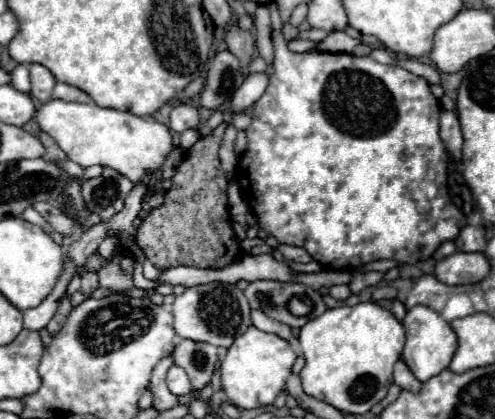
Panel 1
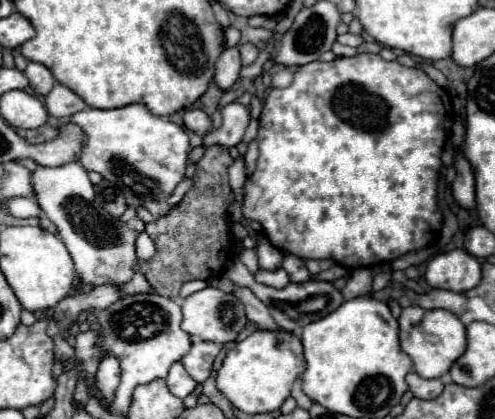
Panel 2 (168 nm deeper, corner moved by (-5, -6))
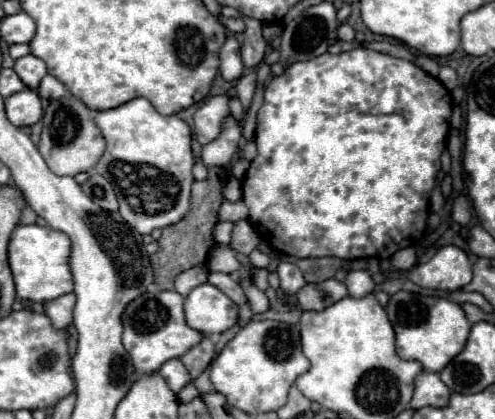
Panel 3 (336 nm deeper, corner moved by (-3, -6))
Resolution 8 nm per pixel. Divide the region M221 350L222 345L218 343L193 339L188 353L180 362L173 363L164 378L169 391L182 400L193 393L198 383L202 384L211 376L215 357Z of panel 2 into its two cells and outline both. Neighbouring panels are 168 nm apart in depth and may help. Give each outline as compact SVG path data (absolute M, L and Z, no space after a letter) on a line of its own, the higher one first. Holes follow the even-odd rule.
M193 339L188 353L180 359L180 362L185 367L185 371L189 373L189 376L197 384L202 384L211 376L211 371L214 370L215 357L221 350L222 345L218 343Z
M181 362L173 363L164 381L169 391L182 400L184 400L189 393L193 393L198 385L197 382L189 376L189 373L185 371L185 367L183 367Z

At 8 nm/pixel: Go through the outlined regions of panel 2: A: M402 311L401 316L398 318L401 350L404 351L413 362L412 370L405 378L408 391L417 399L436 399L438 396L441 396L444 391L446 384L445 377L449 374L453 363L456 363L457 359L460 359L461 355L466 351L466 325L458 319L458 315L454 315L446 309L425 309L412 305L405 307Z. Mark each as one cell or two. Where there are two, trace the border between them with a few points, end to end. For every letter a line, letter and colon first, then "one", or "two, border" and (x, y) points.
A: two, border (412, 370), (425, 378), (444, 378)

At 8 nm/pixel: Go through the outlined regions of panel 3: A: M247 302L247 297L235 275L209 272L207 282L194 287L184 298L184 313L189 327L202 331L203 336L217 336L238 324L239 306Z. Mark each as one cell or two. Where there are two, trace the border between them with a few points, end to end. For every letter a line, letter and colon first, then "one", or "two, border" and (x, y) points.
A: two, border (207, 282), (214, 284), (222, 290), (238, 306)

